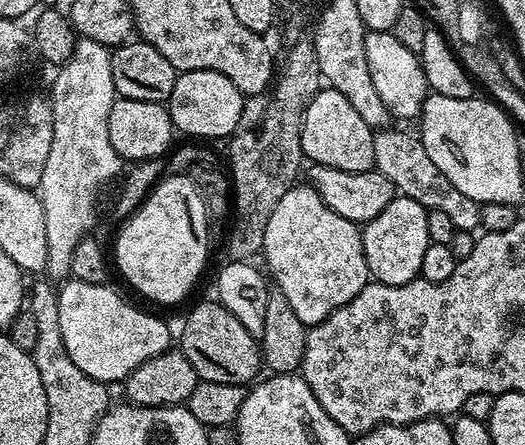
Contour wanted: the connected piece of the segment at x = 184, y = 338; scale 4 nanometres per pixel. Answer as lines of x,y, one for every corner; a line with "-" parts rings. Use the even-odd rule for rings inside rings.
217,301
199,303
188,313
183,332
180,335
178,332
177,343
185,357
189,357
189,365
197,369
202,381
247,385
260,378
260,340
251,335
249,329
245,329
245,325
241,325
241,321
237,321
237,317
233,317
233,313
229,313
229,309

